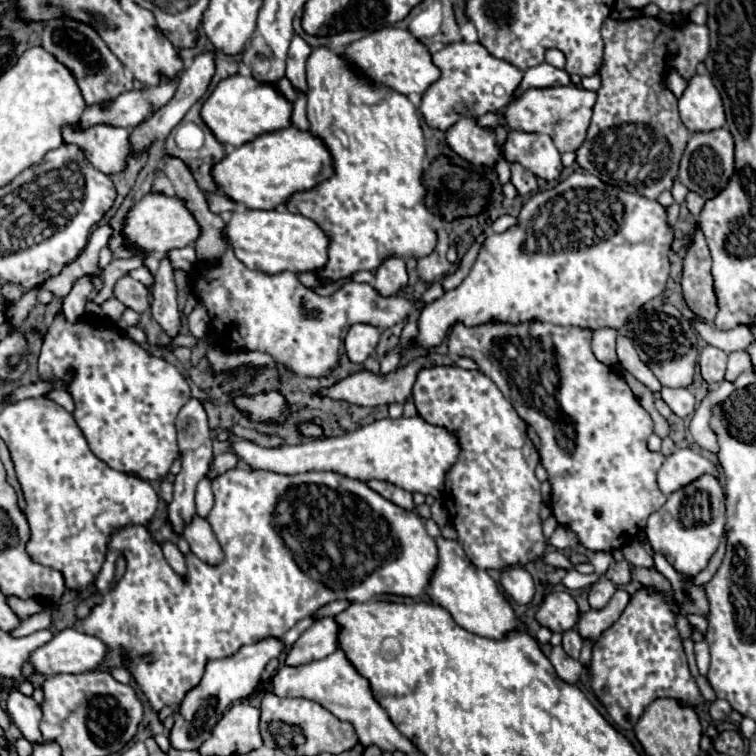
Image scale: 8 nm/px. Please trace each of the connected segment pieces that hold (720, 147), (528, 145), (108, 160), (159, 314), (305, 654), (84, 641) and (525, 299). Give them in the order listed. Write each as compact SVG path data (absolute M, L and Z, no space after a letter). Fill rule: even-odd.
M720 128L714 132L692 134L692 138L688 140L688 146L684 150L684 156L680 160L680 172L678 172L680 182L688 190L700 194L704 200L710 200L710 198L714 198L714 194L722 192L728 186L732 174L734 174L734 140L732 140L732 134L726 128Z
M510 132L504 144L504 152L508 162L520 162L538 178L554 180L562 172L560 152L546 134Z
M76 126L62 130L64 142L72 142L82 148L86 158L104 174L120 174L126 170L130 156L130 140L126 128L92 126L84 132L76 132Z
M170 258L160 260L160 268L152 286L152 316L168 336L176 336L180 328L180 312L176 306L176 282Z
M324 616L316 620L310 630L306 630L292 650L288 650L286 664L288 666L298 666L298 664L308 664L320 658L326 658L338 648L338 622L332 616Z
M66 628L48 644L36 648L28 656L28 662L34 666L34 672L44 676L82 674L98 668L104 660L104 654L106 646L96 636Z
M574 172L558 182L558 186L532 194L522 206L516 226L504 234L490 232L486 236L464 282L458 288L444 292L440 300L428 304L422 310L418 320L420 334L414 344L426 348L438 346L448 328L456 322L478 326L492 320L512 324L544 320L560 326L580 326L590 330L610 326L618 330L640 306L662 294L666 288L670 274L668 250L672 240L674 234L666 224L666 208L656 200L648 200L644 196L604 184L600 178L588 172ZM528 238L534 240L534 248L526 246Z

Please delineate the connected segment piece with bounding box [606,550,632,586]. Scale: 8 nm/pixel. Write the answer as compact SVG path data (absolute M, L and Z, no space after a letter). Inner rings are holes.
M618 550L618 552L612 552L612 554L614 554L614 564L610 564L606 576L608 576L614 584L618 584L618 586L630 584L630 580L632 580L630 564L624 560L624 556L620 554L620 550ZM616 560L620 560L620 562L616 562Z

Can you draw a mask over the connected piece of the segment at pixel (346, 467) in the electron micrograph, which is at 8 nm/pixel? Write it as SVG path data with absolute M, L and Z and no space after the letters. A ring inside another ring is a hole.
M384 418L372 424L360 426L338 438L318 438L298 446L264 448L248 440L232 442L230 452L236 454L252 470L268 470L276 474L300 474L308 470L330 470L356 480L384 480L394 486L402 486L408 492L420 492L424 496L438 498L444 490L444 474L458 458L456 438L440 426L414 418Z

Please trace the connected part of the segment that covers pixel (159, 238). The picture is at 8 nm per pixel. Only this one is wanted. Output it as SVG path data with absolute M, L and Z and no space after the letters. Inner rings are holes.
M146 194L132 210L126 222L128 240L134 244L134 248L142 252L170 252L174 248L184 248L188 244L194 244L194 240L200 236L200 224L196 222L194 214L188 210L186 202L178 196L166 196L166 194Z

